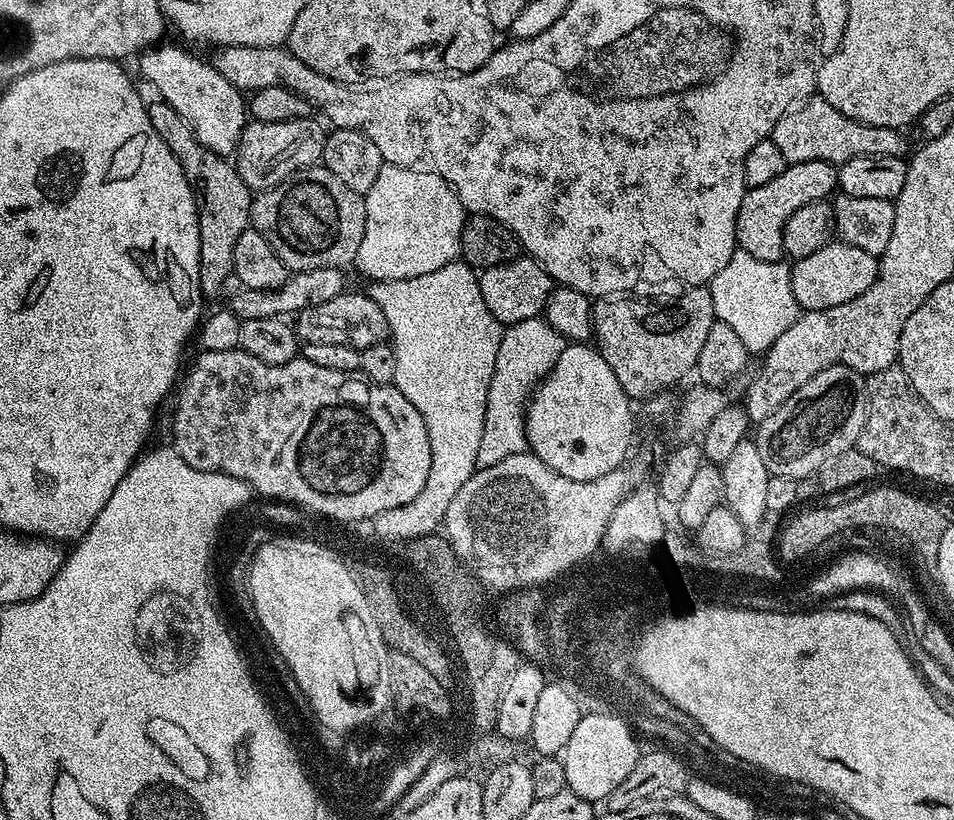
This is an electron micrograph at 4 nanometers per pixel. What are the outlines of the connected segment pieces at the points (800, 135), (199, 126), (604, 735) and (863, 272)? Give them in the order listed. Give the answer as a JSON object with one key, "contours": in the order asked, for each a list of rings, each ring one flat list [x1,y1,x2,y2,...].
{"contours":[[[809,98,778,118,770,138,774,146,782,150,782,158,786,158,789,164,819,160,839,166,850,158,859,156,907,157,910,147,908,148,908,140,904,135,899,128,870,126,854,118,846,118,846,114,830,106,830,102]],[[167,42,161,43,159,46,153,46,139,53,140,72,156,87,156,92,161,101,170,106,174,106,174,110,178,110,178,114,182,114,184,121,190,126,190,130,198,138,198,142,202,142,202,146,206,146,219,156,228,158,235,153,236,147,240,145,240,135,244,133,244,125,246,123,246,96,234,86,230,86,230,82,226,82,226,78,222,78,222,74,218,74,215,63,199,60,192,52,187,52,184,48,175,48]],[[590,713,581,715,574,735,566,742,562,753,567,791,589,802,604,802,612,790,617,789,634,769,642,748,636,745,637,737,632,728,619,714]],[[833,242,822,246,822,250,814,250,814,254,806,254,806,258,795,261,791,269,790,286,794,286,794,298,804,312,830,310,830,306,842,306,842,302,866,294,880,272,877,257,843,242]]]}

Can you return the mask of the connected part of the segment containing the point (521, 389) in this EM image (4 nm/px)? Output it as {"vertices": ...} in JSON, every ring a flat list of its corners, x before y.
{"vertices":[[540,316,504,328,502,342,498,346,498,358,494,362,494,374,490,378,488,409,486,422,482,426,482,446,478,446,477,469,494,466,494,462,502,462,502,458,528,448,528,435,524,429,528,402,540,382,550,374,558,358,562,358,564,347,564,335]]}

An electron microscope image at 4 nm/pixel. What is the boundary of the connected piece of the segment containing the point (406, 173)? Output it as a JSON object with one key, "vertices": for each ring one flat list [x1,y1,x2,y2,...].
{"vertices":[[384,164,364,197,366,230,353,265,369,280,416,278,459,257,462,226,468,216,456,190,436,172]]}

